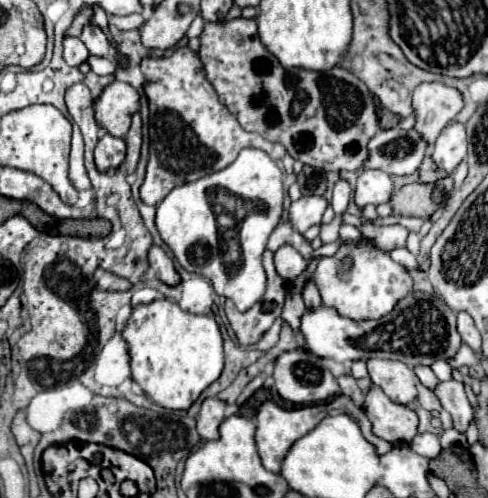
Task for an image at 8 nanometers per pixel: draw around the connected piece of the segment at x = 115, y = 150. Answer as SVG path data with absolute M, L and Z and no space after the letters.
M111 134L101 136L95 148L95 166L99 168L99 172L119 168L123 160L125 160L125 140L115 138Z

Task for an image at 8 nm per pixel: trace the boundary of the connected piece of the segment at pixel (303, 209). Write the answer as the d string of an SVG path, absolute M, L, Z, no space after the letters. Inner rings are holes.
M303 196L295 202L291 202L291 206L287 210L287 214L289 214L287 218L289 218L291 226L295 228L295 232L303 234L307 228L321 222L321 216L327 206L329 206L329 202L323 196Z

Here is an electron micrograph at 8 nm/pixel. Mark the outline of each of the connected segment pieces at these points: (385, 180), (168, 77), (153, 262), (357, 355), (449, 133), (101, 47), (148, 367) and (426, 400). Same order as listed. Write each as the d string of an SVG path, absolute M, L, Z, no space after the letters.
M363 170L355 184L355 204L363 210L367 204L387 204L393 196L393 180L381 170Z
M189 46L177 48L171 56L163 58L143 58L141 60L141 72L145 74L145 96L149 102L149 162L147 162L147 172L145 172L145 182L141 184L141 200L145 204L159 204L175 186L181 186L185 182L197 180L201 176L213 174L217 170L223 170L229 166L237 154L243 148L257 148L267 152L273 160L281 160L285 156L285 148L281 144L273 144L265 140L259 134L247 132L239 126L237 118L219 102L219 96L213 88L213 84L207 80L203 72L203 62L197 52L193 52Z
M153 246L153 248L149 250L149 266L151 266L151 270L155 272L155 276L157 276L163 284L167 284L167 286L177 286L177 284L181 284L181 276L177 274L173 262L167 258L167 254L165 254L159 246Z
M411 292L403 298L391 314L381 320L355 322L347 316L339 316L329 306L319 306L315 310L305 310L301 316L299 332L305 340L309 352L319 358L331 358L335 362L355 362L369 358L401 360L409 366L431 366L437 360L447 360L461 346L461 336L455 324L457 316L439 298L425 292Z
M451 122L443 132L439 134L435 146L433 146L433 162L437 168L445 172L453 172L455 166L465 158L467 154L467 136L465 126L459 122Z
M93 24L85 26L79 40L87 46L91 56L99 56L99 58L107 58L109 56L109 40L97 26L93 26Z
M169 300L135 306L123 330L131 354L133 380L159 406L187 410L223 370L223 338L213 315L191 314Z
M419 384L417 386L419 388L419 396L417 396L417 400L419 400L419 404L425 408L425 410L441 410L441 402L439 402L439 398L435 396L435 392L431 392L429 388L425 388L423 384Z

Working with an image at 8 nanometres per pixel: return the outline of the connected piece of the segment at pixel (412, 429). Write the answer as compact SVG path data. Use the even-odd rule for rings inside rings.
M371 386L365 396L365 414L371 420L371 428L375 436L391 442L391 444L409 444L419 426L417 414L401 404L391 402L381 388Z

